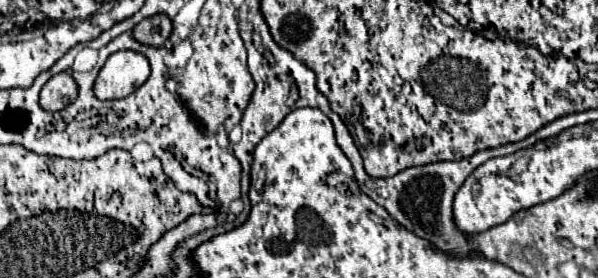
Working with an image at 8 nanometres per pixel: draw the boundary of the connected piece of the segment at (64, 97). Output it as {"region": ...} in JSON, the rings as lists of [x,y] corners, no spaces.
{"region":[[[60,72],[42,86],[40,106],[48,112],[60,112],[76,100],[76,94],[78,94],[78,86],[74,78],[66,72]]]}

